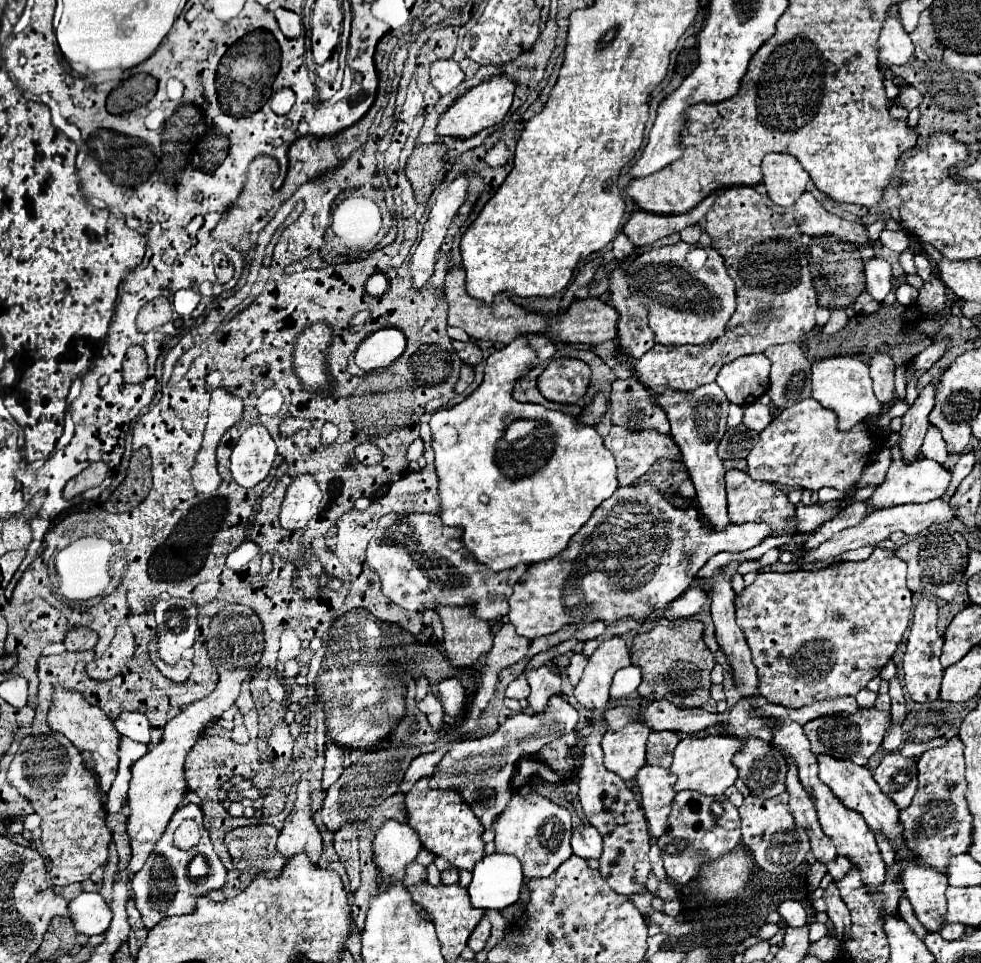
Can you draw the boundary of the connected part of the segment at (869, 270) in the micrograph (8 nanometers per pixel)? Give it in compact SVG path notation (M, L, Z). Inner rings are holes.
M871 259L865 263L865 289L879 303L883 303L887 293L893 289L891 265L885 259Z

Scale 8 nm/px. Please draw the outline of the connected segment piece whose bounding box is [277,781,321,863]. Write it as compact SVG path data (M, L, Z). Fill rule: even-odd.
M299 781L297 801L281 829L281 835L277 839L277 851L285 859L289 859L297 853L307 853L313 863L319 861L321 833L313 821L311 789L309 789L307 781Z

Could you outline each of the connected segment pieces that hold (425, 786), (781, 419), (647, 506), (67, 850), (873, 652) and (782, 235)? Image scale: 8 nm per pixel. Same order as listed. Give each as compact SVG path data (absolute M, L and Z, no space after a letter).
M429 777L419 779L413 789L405 795L409 825L419 833L421 843L427 851L445 857L457 869L465 869L472 872L474 865L483 857L485 843L481 839L483 825L479 817L473 813L469 805L465 805L465 799L455 789L439 789L429 787Z
M805 399L781 411L771 425L759 433L759 441L747 457L749 475L757 481L799 489L833 487L845 491L851 487L875 451L885 447L885 441L871 435L865 425L857 425L857 429L851 429L849 433L841 433L835 417L837 415L813 399Z
M651 483L619 487L595 509L593 517L579 533L573 535L565 553L559 553L553 561L531 565L525 571L509 597L509 621L519 635L529 639L551 635L569 623L591 623L601 619L605 625L613 625L625 617L645 621L655 609L663 609L675 601L691 585L691 573L697 573L713 555L721 551L747 551L771 533L773 529L767 523L731 523L725 531L715 531L699 519L693 507L679 509L671 505Z
M51 731L23 737L9 765L7 779L33 803L35 813L41 817L41 843L53 863L53 885L65 887L85 881L97 867L105 865L111 831L105 825L103 797L95 775L85 769L81 753L65 735Z
M875 547L869 559L859 563L833 563L819 571L759 573L757 579L735 597L737 625L747 637L759 677L759 695L775 705L799 709L823 699L855 697L893 657L911 621L911 591L905 583L907 565L893 549Z
M731 187L725 189L713 203L707 213L705 231L713 239L713 247L723 255L729 275L735 279L737 287L737 311L727 323L727 333L711 341L711 345L655 345L641 359L635 361L635 377L649 389L663 393L665 389L691 391L699 385L713 383L719 369L725 363L735 361L737 357L751 353L765 353L771 345L781 345L789 341L803 339L809 331L815 329L815 309L817 291L813 287L813 277L807 261L807 247L801 241L801 231L791 213L775 213L769 205L763 203L763 197L753 187Z

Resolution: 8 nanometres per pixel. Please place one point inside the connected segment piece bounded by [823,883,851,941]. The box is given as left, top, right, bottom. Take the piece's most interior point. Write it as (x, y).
(838, 913)

